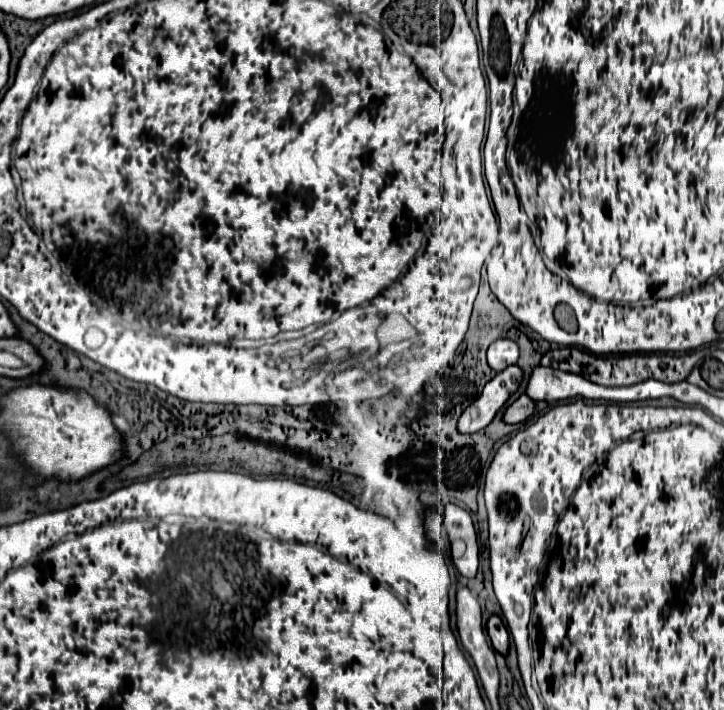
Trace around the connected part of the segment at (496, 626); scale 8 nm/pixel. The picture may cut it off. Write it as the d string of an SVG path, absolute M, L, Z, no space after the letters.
M493 614L489 620L487 620L487 634L491 638L491 644L497 652L501 654L507 654L507 648L509 648L509 634L507 634L507 628L503 626L501 618L497 614Z

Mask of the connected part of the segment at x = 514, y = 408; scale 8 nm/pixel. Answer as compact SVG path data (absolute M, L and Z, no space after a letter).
M521 394L511 406L505 408L503 412L503 422L507 424L519 424L519 422L525 422L535 410L535 402L527 396L527 394Z

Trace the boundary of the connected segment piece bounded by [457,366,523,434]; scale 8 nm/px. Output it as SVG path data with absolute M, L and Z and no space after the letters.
M507 366L493 380L489 380L481 396L473 404L469 404L459 416L457 430L461 434L471 434L485 428L493 420L497 410L507 402L507 398L519 388L521 376L523 372L519 366Z

